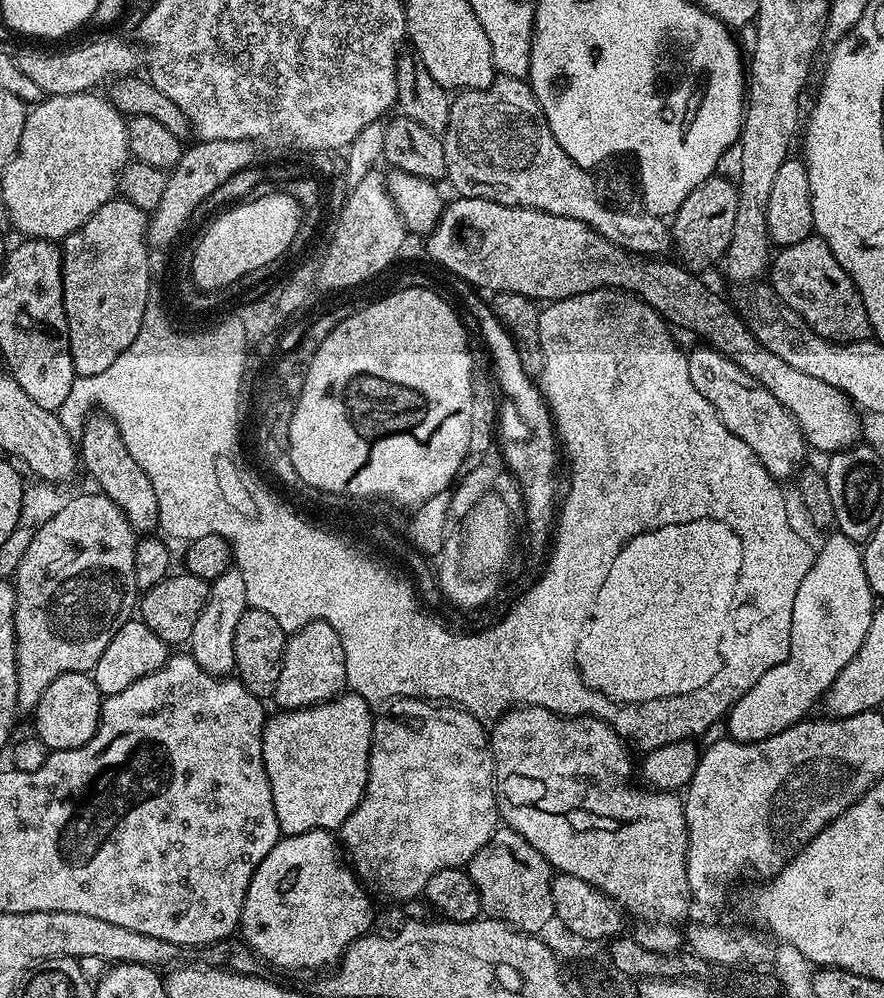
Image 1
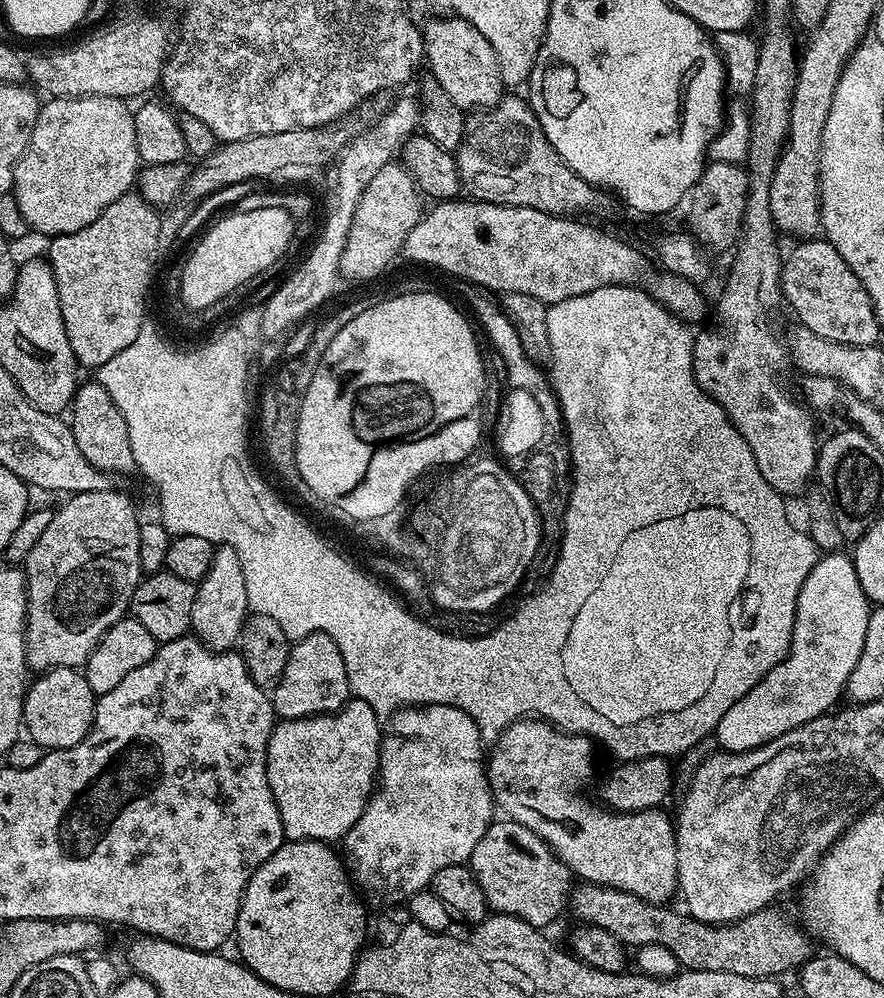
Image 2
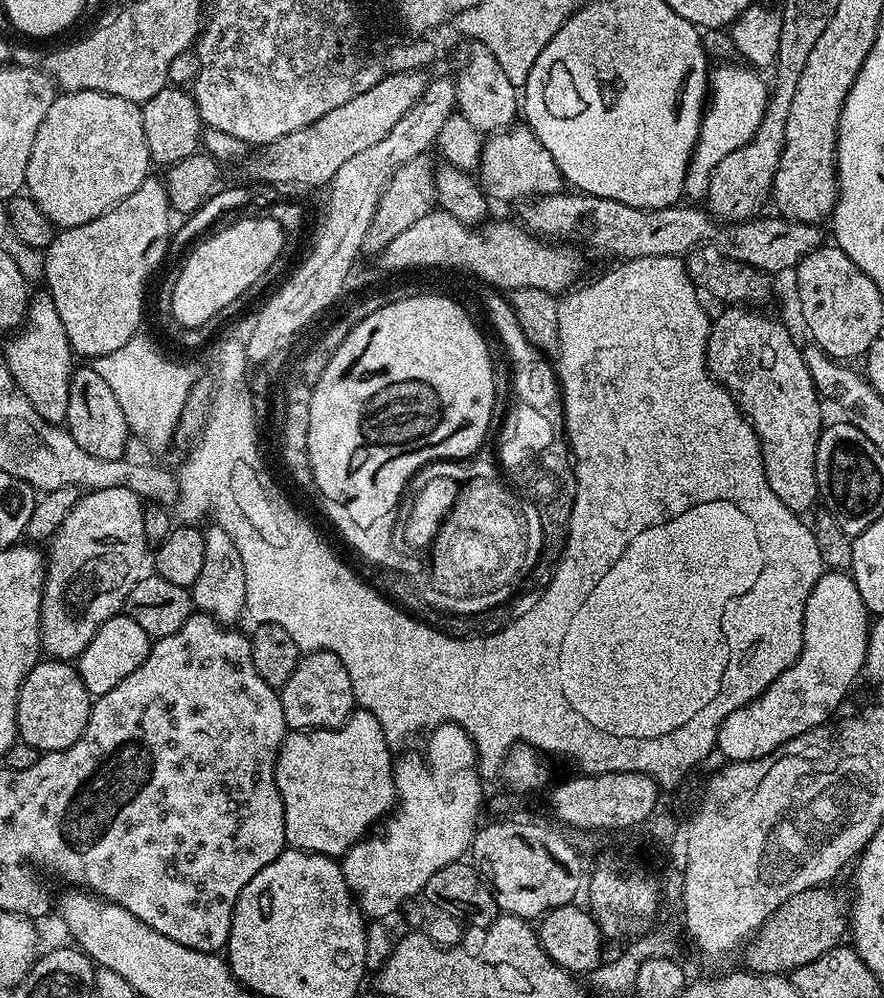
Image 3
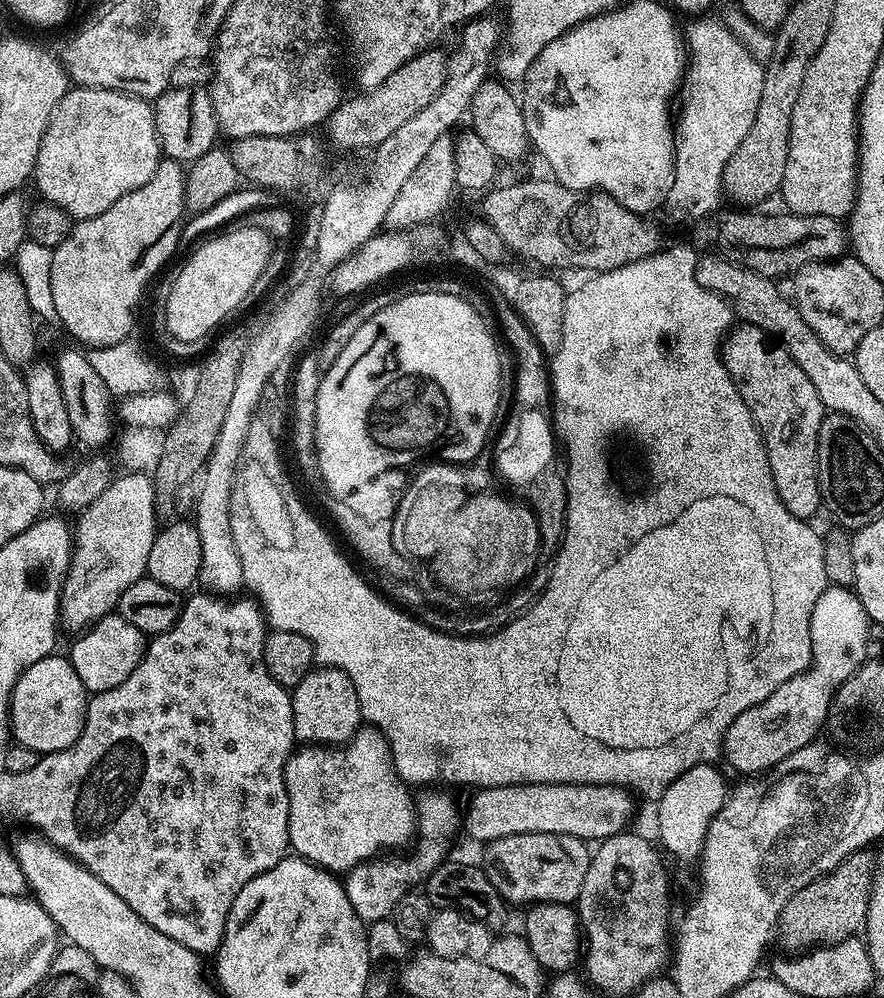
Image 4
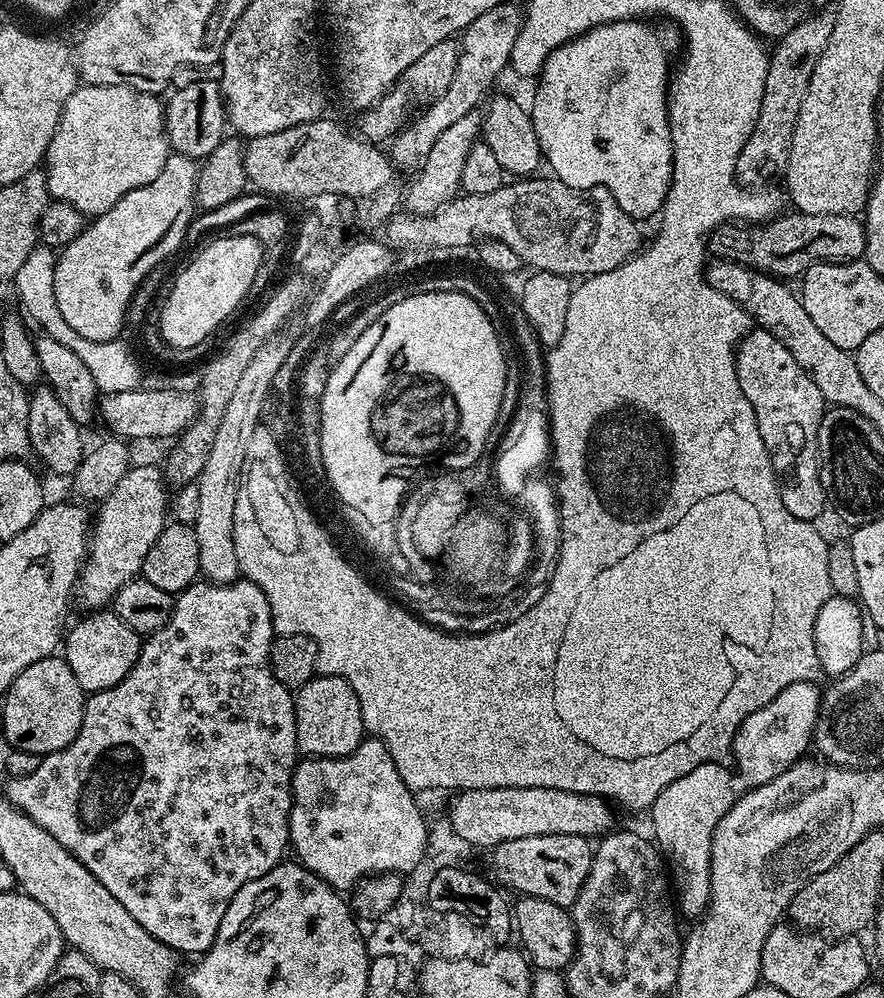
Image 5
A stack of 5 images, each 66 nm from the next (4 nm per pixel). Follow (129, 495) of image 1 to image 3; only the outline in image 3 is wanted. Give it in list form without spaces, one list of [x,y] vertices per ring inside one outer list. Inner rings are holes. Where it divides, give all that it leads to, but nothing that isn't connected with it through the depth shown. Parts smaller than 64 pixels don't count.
[[[91,366],[77,367],[73,373],[70,386],[70,399],[67,402],[67,418],[65,427],[74,438],[74,442],[91,457],[103,458],[107,461],[123,459],[130,437],[130,429],[122,406],[98,372]]]

